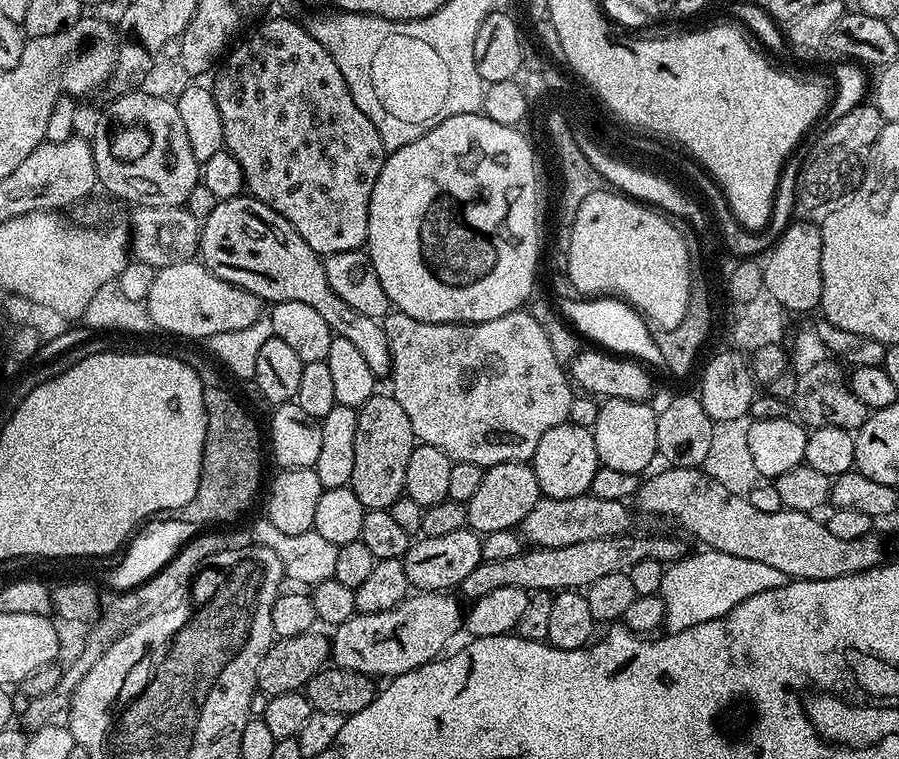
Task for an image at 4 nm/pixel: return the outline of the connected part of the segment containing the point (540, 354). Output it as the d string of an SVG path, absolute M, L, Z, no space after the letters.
M392 310L384 317L382 323L386 330L386 342L390 342L390 354L392 355L390 395L396 399L398 406L402 406L402 410L406 410L406 418L410 418L410 426L414 426L417 441L430 446L438 446L438 450L445 452L452 461L474 462L485 470L502 462L531 461L534 450L538 450L538 442L542 434L546 434L546 430L554 430L554 426L567 421L570 414L570 402L574 395L569 373L565 365L560 364L554 356L546 330L535 321L528 310L511 312L502 318L494 318L490 322L478 322L477 324L431 324L422 322L418 318L410 318L410 314L405 312Z

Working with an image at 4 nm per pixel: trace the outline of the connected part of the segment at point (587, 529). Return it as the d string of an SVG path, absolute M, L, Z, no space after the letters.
M590 494L574 498L541 498L534 510L526 514L519 531L529 545L538 548L561 548L574 546L574 542L590 542L594 538L622 536L631 529L628 528L632 524L628 507L623 500L610 502L603 498L594 498Z

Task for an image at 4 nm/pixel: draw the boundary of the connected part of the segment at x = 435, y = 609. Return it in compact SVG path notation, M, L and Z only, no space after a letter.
M417 591L390 610L352 615L335 625L333 632L336 633L331 633L331 663L338 668L361 672L369 678L391 678L420 668L437 659L451 642L452 635L459 628L461 631L462 608L460 612L459 603L461 601L448 592Z

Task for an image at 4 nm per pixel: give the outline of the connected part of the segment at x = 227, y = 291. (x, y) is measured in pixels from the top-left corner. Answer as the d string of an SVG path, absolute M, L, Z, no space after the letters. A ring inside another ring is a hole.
M196 258L159 269L154 278L154 286L150 286L146 305L150 318L159 331L173 332L176 336L189 336L190 339L200 342L207 341L214 334L226 334L226 330L243 330L245 326L258 322L258 318L266 312L265 301L260 300L258 294L250 294L250 290L242 290L242 286L234 286L218 278Z

